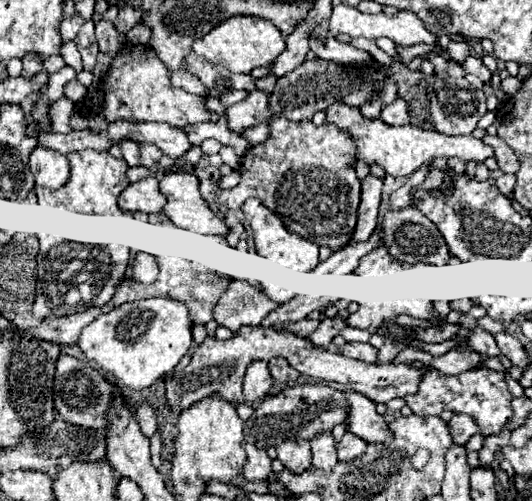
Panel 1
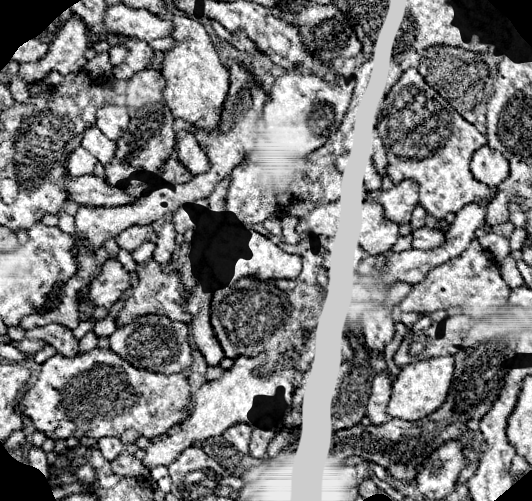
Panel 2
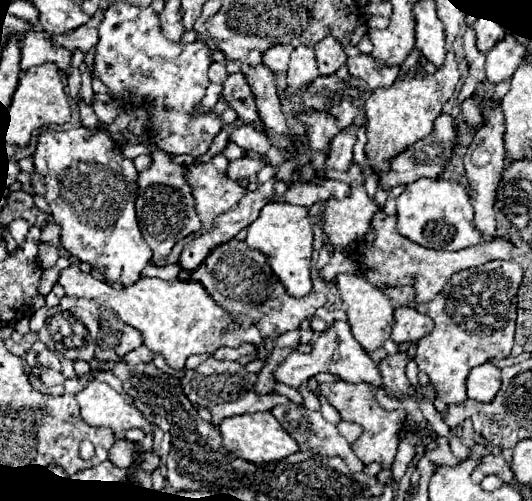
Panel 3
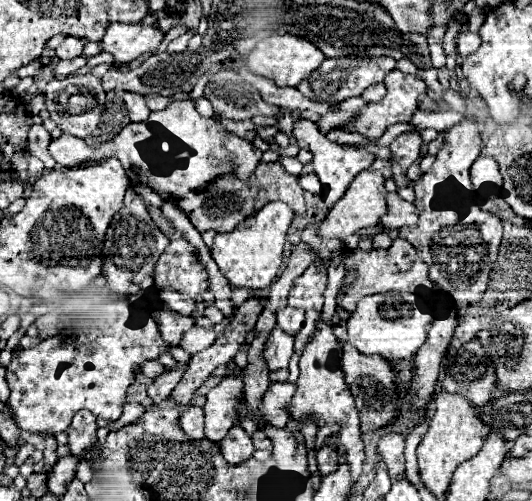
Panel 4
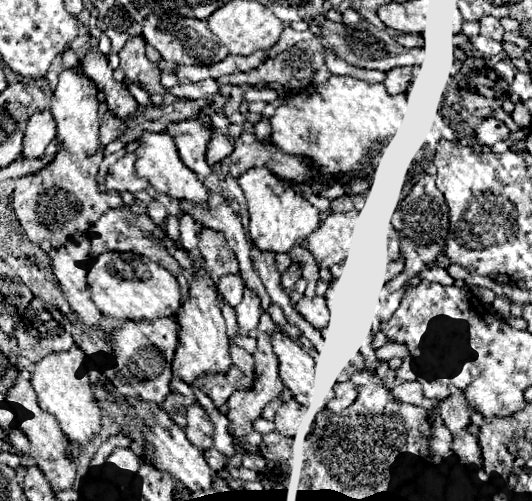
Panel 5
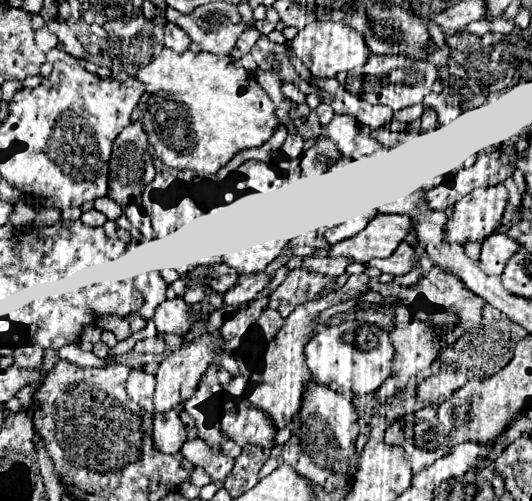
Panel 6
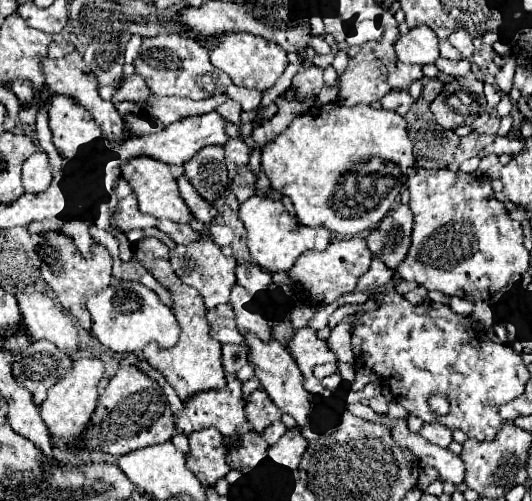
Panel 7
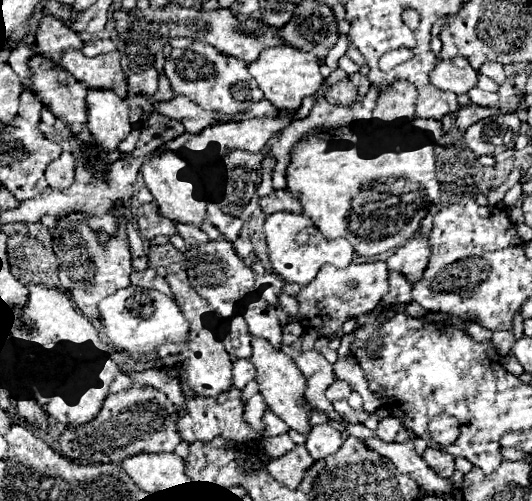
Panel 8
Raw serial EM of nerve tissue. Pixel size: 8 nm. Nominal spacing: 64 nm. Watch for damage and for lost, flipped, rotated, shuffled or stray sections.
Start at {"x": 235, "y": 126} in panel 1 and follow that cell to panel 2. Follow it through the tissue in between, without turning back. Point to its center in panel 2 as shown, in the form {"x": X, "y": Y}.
{"x": 378, "y": 329}

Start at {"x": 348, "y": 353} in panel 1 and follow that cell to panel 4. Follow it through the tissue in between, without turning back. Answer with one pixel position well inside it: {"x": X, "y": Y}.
{"x": 196, "y": 340}

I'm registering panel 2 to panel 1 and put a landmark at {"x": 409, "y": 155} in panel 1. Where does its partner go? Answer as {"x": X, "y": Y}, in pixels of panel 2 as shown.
{"x": 202, "y": 410}

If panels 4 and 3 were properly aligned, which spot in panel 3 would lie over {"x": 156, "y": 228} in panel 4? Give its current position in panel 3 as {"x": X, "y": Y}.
{"x": 186, "y": 235}

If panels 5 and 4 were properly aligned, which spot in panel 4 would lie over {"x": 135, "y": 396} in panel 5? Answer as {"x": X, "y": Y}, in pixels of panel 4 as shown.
{"x": 388, "y": 432}

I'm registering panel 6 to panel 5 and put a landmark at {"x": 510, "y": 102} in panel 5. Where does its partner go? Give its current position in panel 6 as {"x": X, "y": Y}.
{"x": 87, "y": 13}

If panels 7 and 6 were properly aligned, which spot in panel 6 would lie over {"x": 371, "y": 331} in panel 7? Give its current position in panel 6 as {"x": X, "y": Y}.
{"x": 130, "y": 284}

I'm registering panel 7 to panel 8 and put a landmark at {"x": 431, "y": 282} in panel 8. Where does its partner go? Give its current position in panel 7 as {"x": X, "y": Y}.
{"x": 411, "y": 256}

